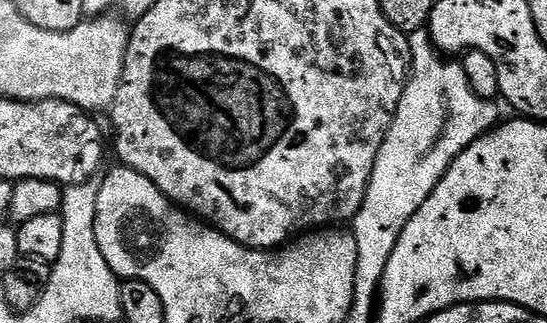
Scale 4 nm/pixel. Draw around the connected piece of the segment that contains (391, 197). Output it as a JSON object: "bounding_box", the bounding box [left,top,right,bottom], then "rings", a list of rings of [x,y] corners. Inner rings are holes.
{"bounding_box":[349,30,500,298],"rings":[[[420,30],[418,32],[410,33],[409,39],[411,41],[411,71],[407,77],[407,85],[401,94],[401,102],[395,111],[395,117],[391,123],[391,128],[387,132],[385,142],[381,146],[381,150],[377,154],[377,162],[373,166],[373,174],[369,182],[369,190],[365,194],[365,202],[361,206],[361,210],[355,215],[353,223],[350,225],[349,230],[357,238],[357,274],[355,275],[355,295],[356,297],[363,298],[363,296],[374,297],[378,293],[379,286],[383,282],[383,275],[385,274],[385,266],[389,266],[389,258],[393,258],[393,250],[397,246],[397,238],[401,238],[401,230],[409,222],[409,218],[413,218],[413,214],[417,214],[417,210],[421,210],[423,203],[429,198],[429,194],[433,194],[433,190],[441,182],[443,175],[449,170],[449,166],[454,160],[459,157],[462,152],[471,145],[474,140],[484,136],[492,128],[500,123],[498,103],[490,100],[483,100],[477,93],[469,86],[469,78],[465,78],[465,70],[462,63],[453,61],[454,59],[448,58],[446,55],[441,54],[439,48],[436,47],[434,41],[431,40],[430,31]]]}

